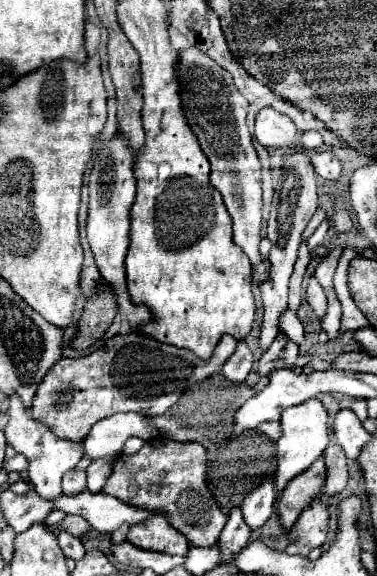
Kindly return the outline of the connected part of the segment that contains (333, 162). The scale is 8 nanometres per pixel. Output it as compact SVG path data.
M321 150L311 156L315 172L325 180L339 180L341 176L341 162L335 158L331 150Z

